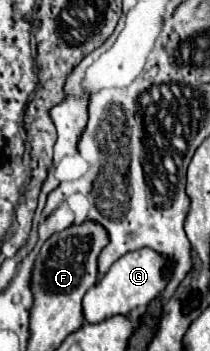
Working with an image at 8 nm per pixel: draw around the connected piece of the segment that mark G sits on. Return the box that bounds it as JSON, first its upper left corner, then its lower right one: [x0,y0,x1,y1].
[83,248,167,324]

